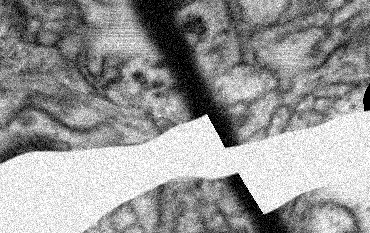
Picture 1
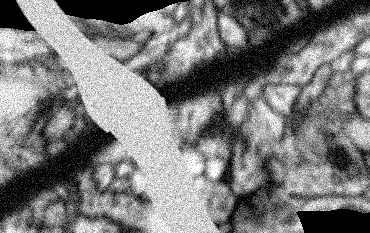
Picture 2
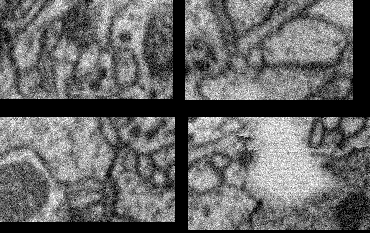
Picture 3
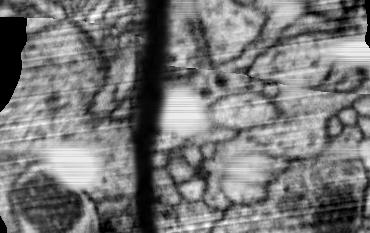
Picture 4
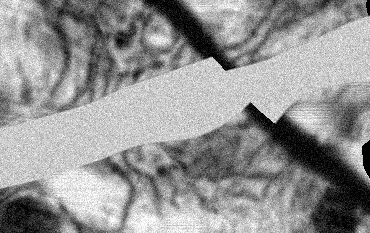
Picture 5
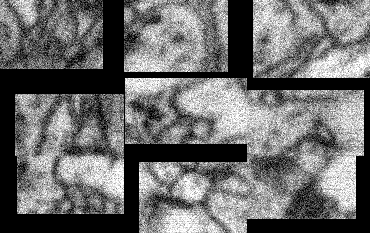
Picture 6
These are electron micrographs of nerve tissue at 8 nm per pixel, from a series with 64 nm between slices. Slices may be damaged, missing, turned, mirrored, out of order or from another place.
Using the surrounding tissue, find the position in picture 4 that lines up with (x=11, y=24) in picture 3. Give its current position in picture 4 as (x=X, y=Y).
(x=107, y=40)

